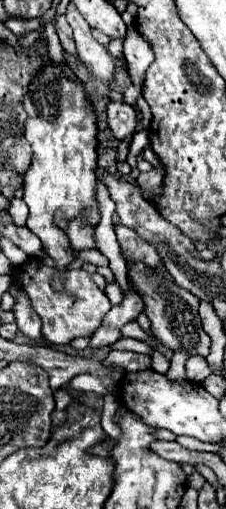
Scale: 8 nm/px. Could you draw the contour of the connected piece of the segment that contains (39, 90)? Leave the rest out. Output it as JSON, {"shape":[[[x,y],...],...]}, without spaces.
{"shape":[[[49,57],[43,63],[43,67],[33,75],[29,89],[23,97],[23,105],[27,111],[25,139],[33,147],[33,163],[31,163],[29,171],[25,173],[25,195],[23,195],[23,201],[29,207],[27,227],[43,241],[45,253],[55,259],[59,273],[63,273],[65,265],[69,265],[73,261],[73,257],[69,255],[69,239],[53,223],[53,215],[57,213],[57,209],[61,209],[67,217],[77,217],[77,213],[81,213],[83,209],[89,207],[93,211],[93,215],[89,217],[89,225],[99,223],[99,207],[95,201],[95,185],[97,185],[95,169],[97,169],[97,145],[99,145],[99,141],[97,141],[97,131],[99,131],[97,129],[97,113],[95,113],[95,105],[91,103],[83,85],[79,81],[69,79],[65,75],[65,67],[59,63],[53,63]]]}

